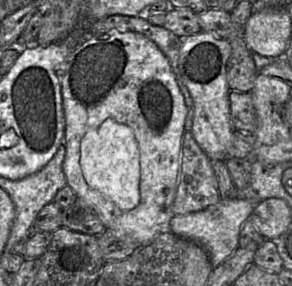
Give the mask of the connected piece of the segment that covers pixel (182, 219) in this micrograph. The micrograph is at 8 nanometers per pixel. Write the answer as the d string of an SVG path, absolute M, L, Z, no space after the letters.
M221 199L204 210L174 215L170 221L169 230L176 236L199 243L206 250L214 269L228 259L239 247L241 228L247 220L251 219L256 205L245 199Z

